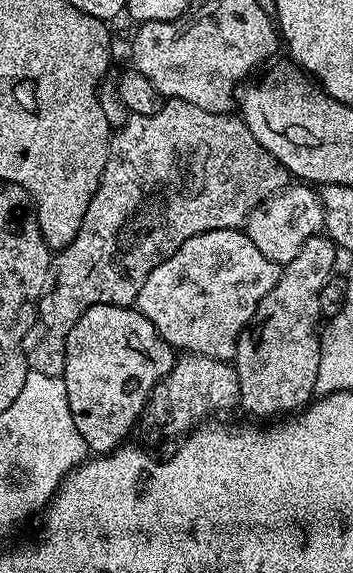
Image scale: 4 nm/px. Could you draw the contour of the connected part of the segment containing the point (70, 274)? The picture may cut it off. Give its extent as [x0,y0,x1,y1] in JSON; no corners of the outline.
[24,98,286,377]

